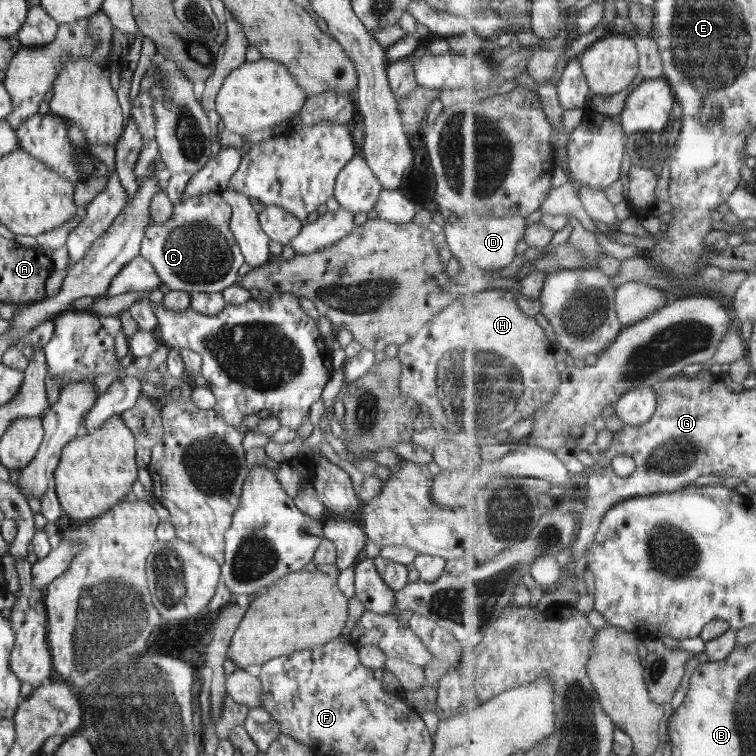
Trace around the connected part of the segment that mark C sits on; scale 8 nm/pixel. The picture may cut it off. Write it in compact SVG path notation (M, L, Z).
M220 192L182 198L178 204L173 205L172 216L166 223L152 224L146 228L139 255L152 264L162 284L166 284L171 291L220 293L240 280L238 272L245 262L238 241L230 229L230 216L230 204L226 203Z

